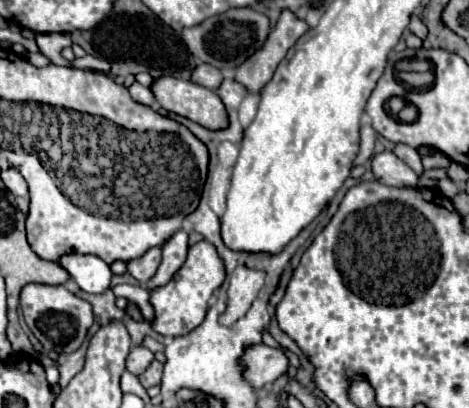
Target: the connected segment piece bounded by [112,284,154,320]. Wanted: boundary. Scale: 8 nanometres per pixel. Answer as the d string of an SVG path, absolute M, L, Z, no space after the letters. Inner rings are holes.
M118 284L118 286L112 286L112 292L114 292L114 296L122 296L122 298L128 298L130 302L134 302L146 320L154 318L152 306L148 302L148 290L146 288L130 286L130 284Z

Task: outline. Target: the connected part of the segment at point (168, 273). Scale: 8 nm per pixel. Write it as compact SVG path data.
M178 230L168 242L162 244L162 264L156 272L156 276L148 282L148 288L156 288L166 284L174 272L184 264L188 252L188 234L184 230Z

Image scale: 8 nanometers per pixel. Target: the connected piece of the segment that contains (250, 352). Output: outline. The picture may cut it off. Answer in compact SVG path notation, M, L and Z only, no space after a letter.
M266 344L250 346L244 352L242 362L246 366L248 382L256 388L264 388L264 384L272 384L274 380L278 380L282 374L288 372L290 364L284 350L268 348Z

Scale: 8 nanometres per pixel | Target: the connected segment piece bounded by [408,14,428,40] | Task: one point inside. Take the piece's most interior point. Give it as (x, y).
(416, 27)

